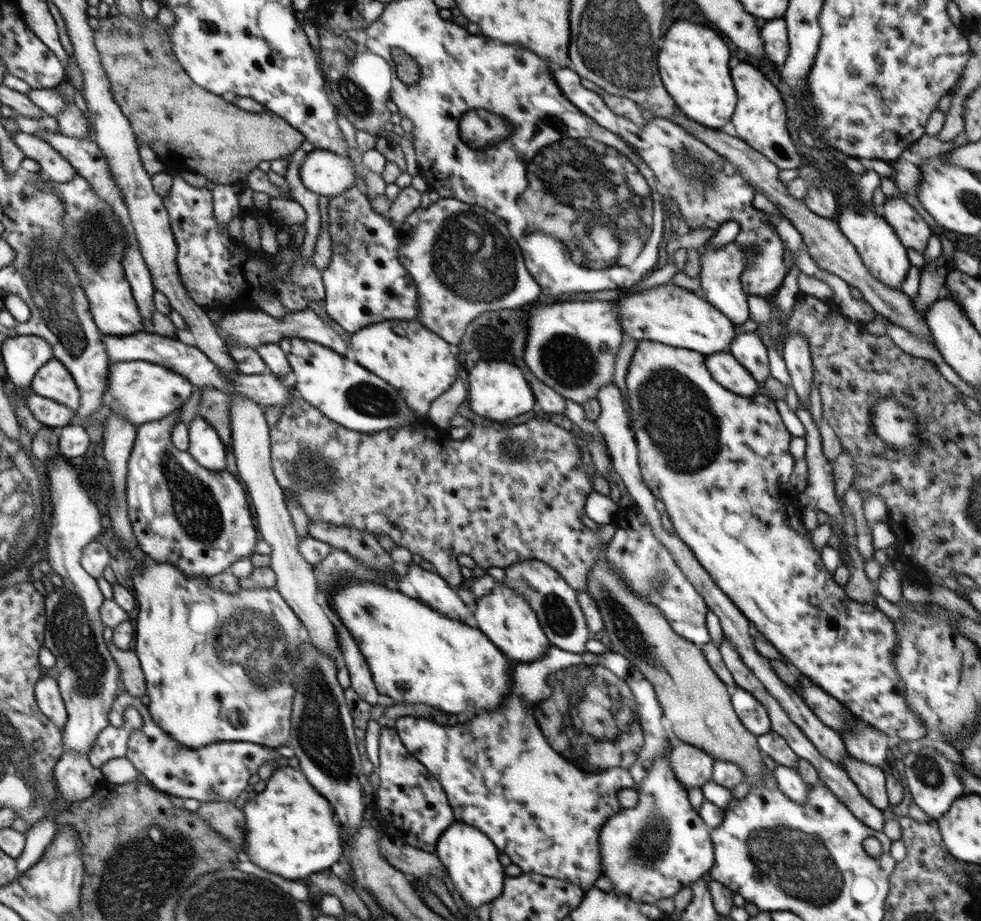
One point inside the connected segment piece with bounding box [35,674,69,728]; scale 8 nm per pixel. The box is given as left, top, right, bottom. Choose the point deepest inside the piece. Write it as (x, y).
(51, 700)

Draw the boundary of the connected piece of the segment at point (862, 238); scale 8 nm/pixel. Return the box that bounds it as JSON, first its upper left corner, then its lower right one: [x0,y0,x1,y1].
[837,206,911,290]

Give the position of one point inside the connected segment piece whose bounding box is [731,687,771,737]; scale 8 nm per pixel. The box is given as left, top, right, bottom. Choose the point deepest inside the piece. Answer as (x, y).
(753, 714)

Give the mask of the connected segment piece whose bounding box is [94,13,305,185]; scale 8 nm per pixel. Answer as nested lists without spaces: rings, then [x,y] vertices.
[[[120,13],[114,17],[100,18],[99,23],[98,30],[94,30],[94,42],[106,76],[110,79],[113,97],[130,122],[139,146],[147,144],[168,167],[198,172],[216,185],[246,182],[247,176],[260,162],[292,155],[305,141],[302,132],[277,114],[266,109],[261,113],[246,111],[232,104],[228,97],[208,92],[196,84],[175,56],[169,26],[160,25],[156,17],[145,16],[145,22],[139,24],[130,16]]]

